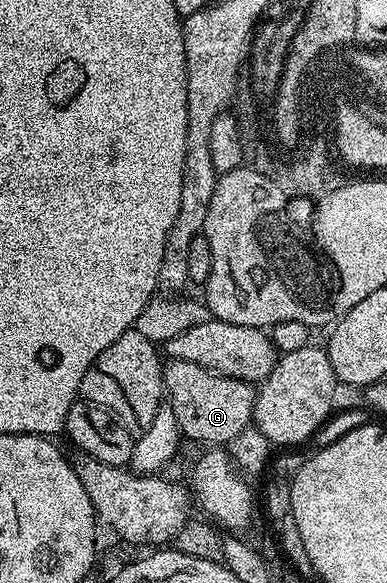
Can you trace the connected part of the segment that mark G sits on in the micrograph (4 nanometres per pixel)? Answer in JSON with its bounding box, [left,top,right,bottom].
[163,360,257,446]

